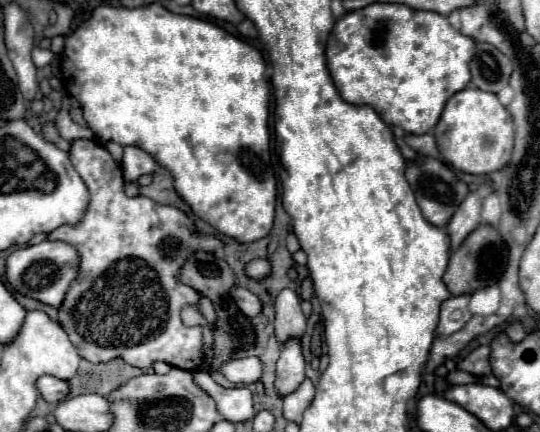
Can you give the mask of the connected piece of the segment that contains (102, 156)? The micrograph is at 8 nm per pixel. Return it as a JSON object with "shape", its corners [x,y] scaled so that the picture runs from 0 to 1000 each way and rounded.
{"shape":[[[152,322],[137,326],[130,340],[130,373],[167,442],[167,470],[141,521],[115,521],[89,549],[133,563],[152,595],[148,637],[133,655],[107,725],[111,752],[144,817],[167,840],[196,840],[226,826],[233,840],[259,854],[278,850],[285,836],[307,836],[322,850],[363,859],[367,845],[374,845],[374,757],[344,757],[333,725],[344,706],[370,706],[374,683],[344,664],[330,646],[330,627],[337,627],[337,609],[344,609],[359,581],[396,586],[415,572],[415,563],[400,544],[370,544],[352,502],[322,475],[296,475],[278,456],[233,456],[226,387],[215,382],[193,336]]]}

